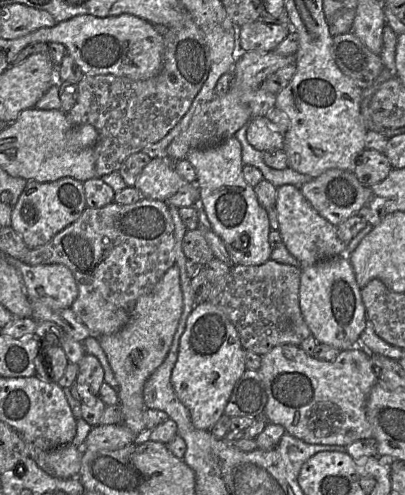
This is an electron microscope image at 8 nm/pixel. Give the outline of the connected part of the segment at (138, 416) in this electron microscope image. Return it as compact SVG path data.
M175 263L152 291L136 302L128 323L119 332L97 338L118 382L117 395L121 406L121 423L137 436L147 430L144 422L144 413L148 409L143 399L144 385L151 374L164 362L182 312L183 292L180 270Z

